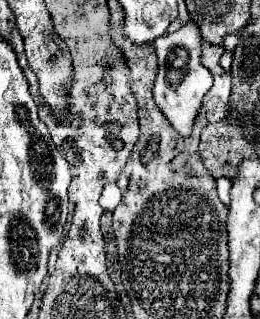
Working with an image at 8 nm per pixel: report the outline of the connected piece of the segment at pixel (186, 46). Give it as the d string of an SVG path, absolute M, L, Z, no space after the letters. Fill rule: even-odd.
M187 22L183 28L179 28L173 34L167 34L163 38L157 38L155 42L155 52L159 58L159 74L155 80L155 88L153 88L153 100L159 106L159 110L165 114L167 122L183 136L187 138L193 130L193 122L199 114L201 108L201 100L203 96L209 92L209 88L213 86L213 74L199 62L201 56L201 34L199 28L195 26L195 22ZM175 48L183 48L189 54L187 66L181 70L175 70L173 60L175 60Z

